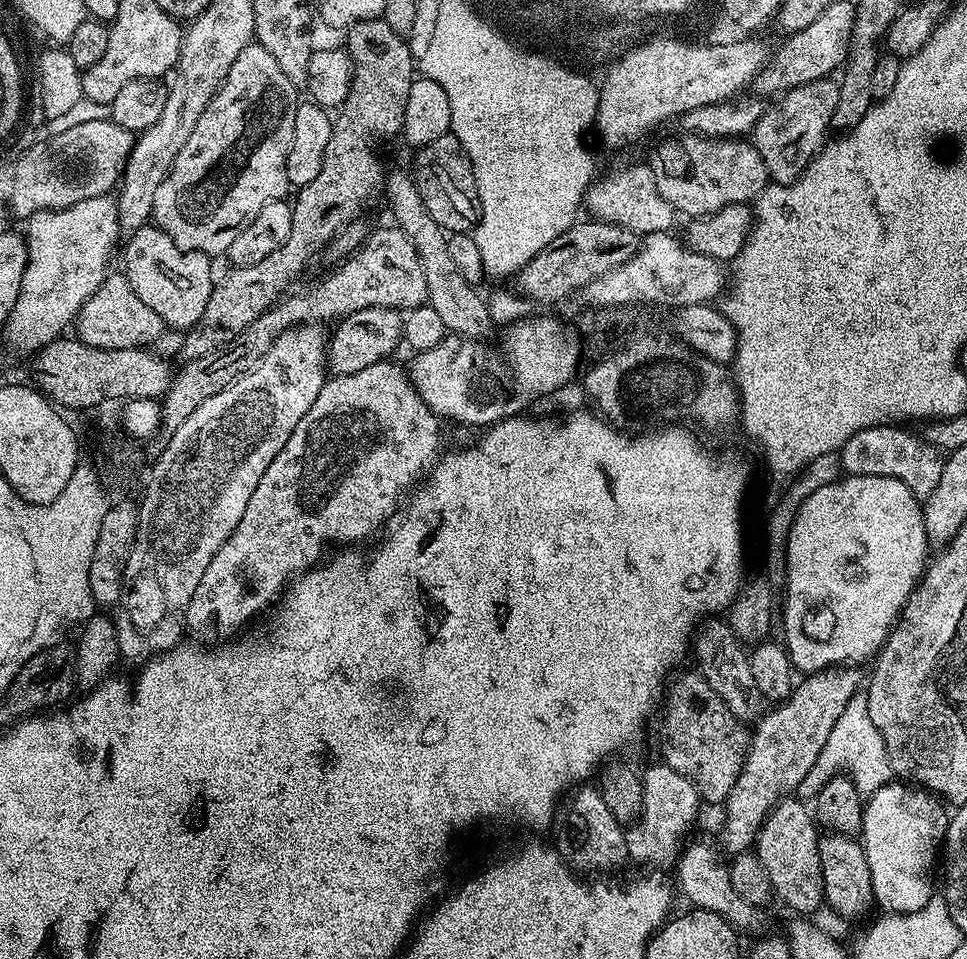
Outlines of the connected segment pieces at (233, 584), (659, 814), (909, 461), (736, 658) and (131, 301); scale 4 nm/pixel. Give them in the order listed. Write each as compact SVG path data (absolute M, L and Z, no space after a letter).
M391 359L379 360L366 370L358 370L358 374L333 375L325 382L318 398L314 398L314 406L294 426L294 434L290 434L278 458L266 466L262 482L254 486L242 522L234 526L230 538L210 558L186 613L191 631L193 628L208 636L234 635L255 612L271 600L279 601L296 577L317 567L327 544L352 546L355 540L379 533L395 517L405 497L432 471L442 452L441 421L422 400L407 371L392 363Z
M657 762L648 769L643 769L644 781L644 809L638 821L640 832L636 830L625 831L624 837L628 843L628 860L636 864L649 864L649 869L671 869L680 859L682 849L685 847L684 835L692 828L696 815L700 812L702 801L700 791L678 770L669 764Z
M879 424L866 430L858 430L844 443L838 453L840 464L849 476L885 476L898 478L898 482L906 482L917 498L927 498L938 486L938 478L942 478L944 460L941 453L927 444L919 435L907 432L907 427Z
M708 618L699 625L694 636L694 656L695 652L696 660L700 663L700 675L710 682L710 688L722 698L722 702L726 702L730 714L745 722L759 720L762 715L762 697L754 683L754 670L750 670L749 653L723 619Z
M109 274L104 277L102 286L90 294L90 298L82 306L74 321L74 332L83 344L109 348L110 350L126 350L127 348L148 348L165 332L166 325L138 294L134 294L134 286L122 274Z

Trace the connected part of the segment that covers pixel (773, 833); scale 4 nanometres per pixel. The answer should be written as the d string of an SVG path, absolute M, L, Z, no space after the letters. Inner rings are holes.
M785 798L773 808L756 835L754 854L766 866L766 874L770 874L773 893L781 896L796 914L812 914L808 912L824 904L822 866L818 858L821 833L813 809L803 803L807 804L800 798Z

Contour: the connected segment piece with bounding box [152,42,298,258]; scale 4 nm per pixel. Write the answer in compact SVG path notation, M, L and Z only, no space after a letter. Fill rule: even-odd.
M250 43L230 66L230 74L221 82L210 106L202 110L194 134L186 141L186 146L178 150L174 166L162 178L158 194L154 194L152 220L161 228L183 252L203 252L209 258L227 253L230 242L246 230L258 218L258 210L269 200L285 199L290 192L286 178L286 158L290 142L294 138L294 114L298 103L297 85L282 74L282 66L274 62L270 50L258 43Z

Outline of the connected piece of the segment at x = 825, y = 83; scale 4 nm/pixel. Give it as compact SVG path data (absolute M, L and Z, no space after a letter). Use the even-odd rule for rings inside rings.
M832 78L806 82L802 86L791 88L773 103L777 103L773 108L769 107L767 109L764 117L752 127L750 143L756 147L758 154L762 154L762 162L766 162L766 170L775 183L793 184L808 169L808 164L816 157L816 153L824 147L826 137L829 135L829 133L827 134L828 128L833 127L832 116L838 106L839 89L839 83Z

